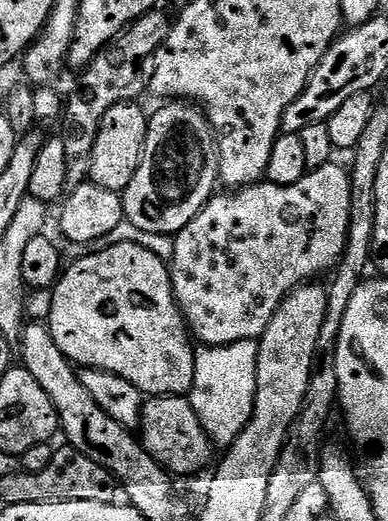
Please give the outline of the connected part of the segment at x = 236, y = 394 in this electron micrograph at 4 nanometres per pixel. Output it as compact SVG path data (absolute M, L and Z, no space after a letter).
M240 340L227 346L202 346L194 355L194 387L189 400L204 432L215 447L228 448L254 415L257 341Z

